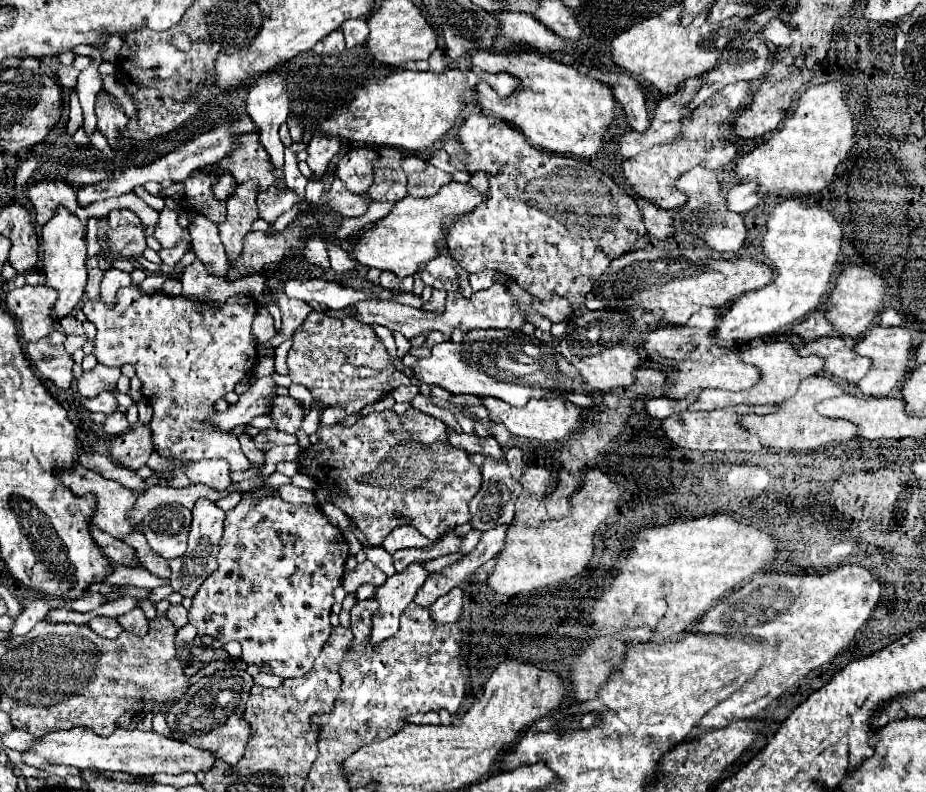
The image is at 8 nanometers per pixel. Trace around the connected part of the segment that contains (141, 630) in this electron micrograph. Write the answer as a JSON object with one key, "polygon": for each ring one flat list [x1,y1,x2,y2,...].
{"polygon":[[137,608,139,612,127,612,117,616,117,622,123,626,123,630,133,632,137,636,145,636,149,632,149,618,145,616,145,612,141,608]]}

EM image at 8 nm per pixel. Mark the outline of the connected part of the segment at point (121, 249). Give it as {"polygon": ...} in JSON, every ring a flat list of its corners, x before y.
{"polygon":[[143,226,109,228,105,232,105,242,107,242,105,252,97,254,99,266,103,268,103,272,111,268,113,252,117,252,117,256,137,256,137,254,143,254,143,250,147,246,145,244,145,228]]}

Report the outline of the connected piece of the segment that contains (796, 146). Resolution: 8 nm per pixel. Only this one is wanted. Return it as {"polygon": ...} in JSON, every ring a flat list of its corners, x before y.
{"polygon":[[841,82,809,88,799,96,789,116,763,144,737,158,733,168,735,174,741,182,757,182,757,192,761,194,773,194,779,190,797,192,803,184,809,188,825,188,839,166,839,148,855,148,853,144,857,144,853,114,847,108,845,98,847,86]]}

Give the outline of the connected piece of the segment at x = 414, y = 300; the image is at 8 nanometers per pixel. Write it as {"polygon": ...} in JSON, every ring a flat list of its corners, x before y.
{"polygon":[[401,292,401,294,395,294,395,302,399,304,407,304,407,306,413,306,413,308,421,308,423,302,419,296,411,294,411,292]]}

